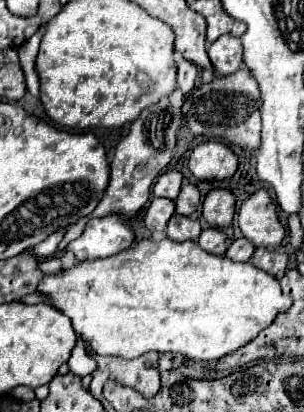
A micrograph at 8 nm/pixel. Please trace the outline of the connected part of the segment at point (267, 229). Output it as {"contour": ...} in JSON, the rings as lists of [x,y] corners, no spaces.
{"contour":[[[265,189],[255,191],[237,213],[237,223],[255,247],[277,247],[285,237],[285,229],[279,223],[275,203]]]}

